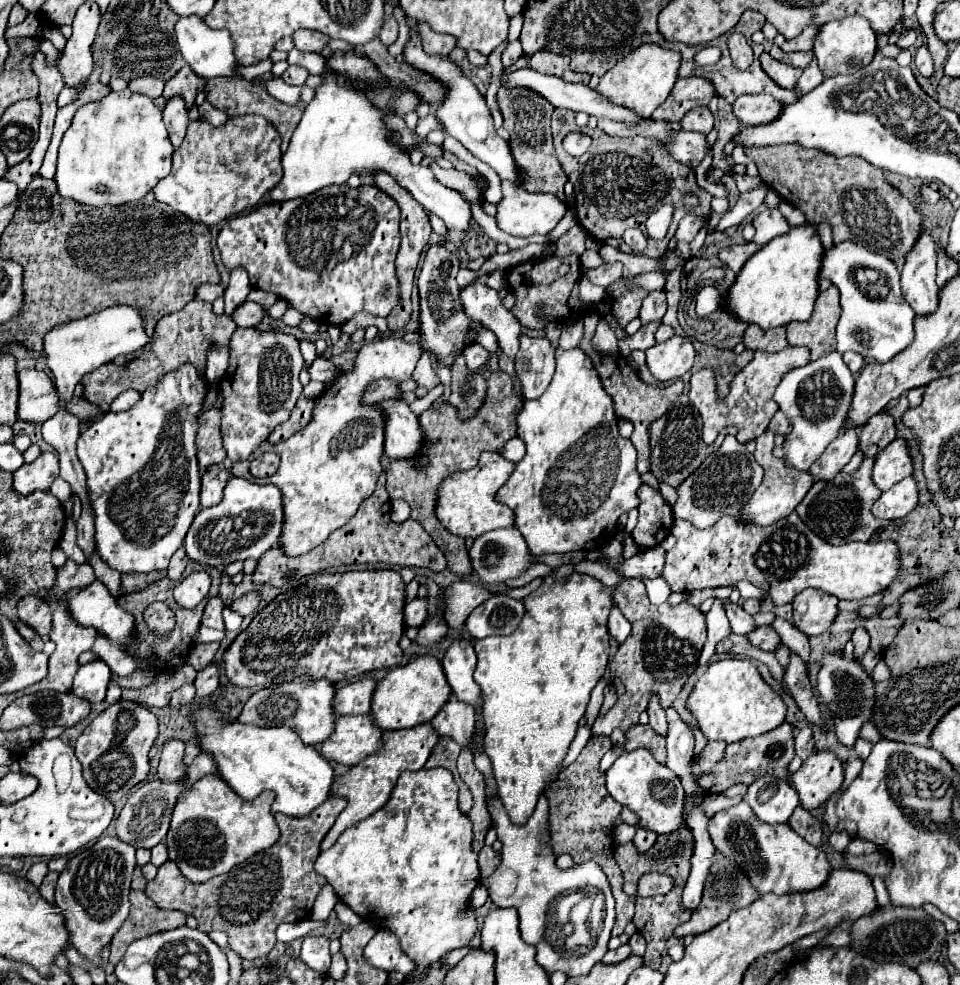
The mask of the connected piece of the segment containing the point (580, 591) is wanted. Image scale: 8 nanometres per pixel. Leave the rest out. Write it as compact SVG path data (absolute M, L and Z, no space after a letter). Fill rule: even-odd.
M572 573L566 581L546 575L542 585L522 599L526 613L516 633L508 637L488 637L474 641L478 667L474 681L480 685L484 703L482 715L486 723L484 751L492 761L498 797L502 799L510 819L518 825L532 815L544 787L560 771L560 763L576 735L578 721L586 713L590 691L596 687L608 665L608 615L612 609L612 589L586 573Z

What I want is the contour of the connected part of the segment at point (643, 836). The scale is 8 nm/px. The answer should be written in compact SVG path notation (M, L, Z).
M638 827L636 835L632 839L632 843L636 843L638 853L646 853L654 845L654 841L656 841L656 833L652 833L648 829L640 829L640 827Z

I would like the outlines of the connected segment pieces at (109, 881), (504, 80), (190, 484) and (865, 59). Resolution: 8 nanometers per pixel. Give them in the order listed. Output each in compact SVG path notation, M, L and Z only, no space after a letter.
M100 837L90 849L74 855L56 883L56 905L64 913L64 925L70 933L68 943L78 949L92 965L100 967L100 953L112 941L114 933L128 917L128 893L132 871L136 867L136 847L118 837Z
M504 67L504 69L502 69L502 75L500 75L500 85L502 85L502 87L508 87L508 89L514 89L514 87L532 89L532 91L540 93L540 95L542 95L548 103L552 103L556 109L584 111L584 113L594 115L594 117L610 117L610 119L626 121L626 123L636 123L636 121L640 121L640 117L636 117L630 109L612 105L608 99L600 97L600 93L594 91L594 89L590 89L588 85L582 85L582 83L566 83L566 81L562 81L560 77L544 75L544 73L538 73L538 71L534 71L534 69L514 69L514 71L508 73L506 67Z
M184 363L178 371L172 371L168 375L164 375L152 389L146 389L140 395L140 401L130 407L128 411L122 413L106 413L102 415L98 421L94 421L88 429L84 429L78 437L78 459L84 467L86 473L86 481L88 481L88 503L92 503L92 513L94 513L94 543L98 549L98 555L106 561L108 567L120 571L120 573L150 573L150 571L162 571L168 567L170 557L174 555L174 551L182 545L184 541L184 533L188 531L188 525L192 523L192 517L196 515L196 511L200 509L200 467L198 467L198 459L196 459L196 433L198 433L198 415L202 411L204 405L204 397L208 393L208 385L204 375L200 375L196 371L194 365Z
M860 15L834 19L834 21L824 23L818 29L818 33L814 37L814 49L812 51L814 51L816 63L818 63L820 71L824 73L824 77L856 73L862 67L870 65L870 61L874 59L874 53L876 53L876 33L868 25L868 21L864 17L860 17Z

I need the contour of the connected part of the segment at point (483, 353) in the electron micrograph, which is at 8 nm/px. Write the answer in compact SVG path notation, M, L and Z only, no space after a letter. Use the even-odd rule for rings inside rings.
M470 345L470 347L464 349L464 357L466 357L468 373L476 375L476 373L480 373L488 365L490 353L482 345Z

